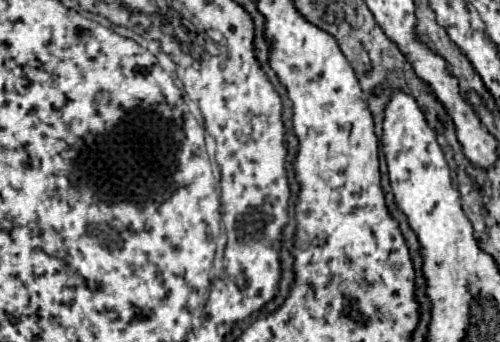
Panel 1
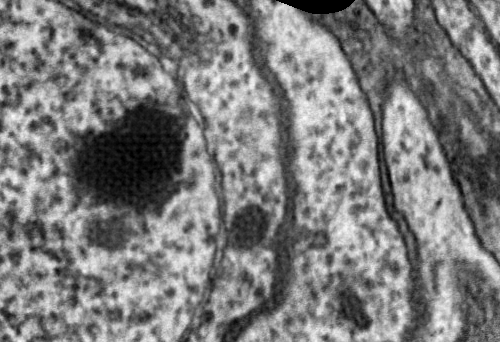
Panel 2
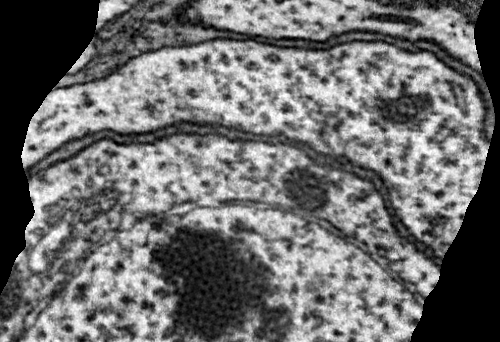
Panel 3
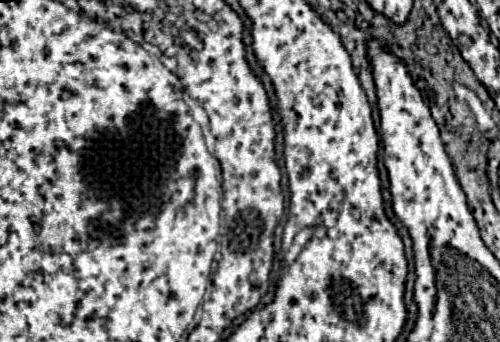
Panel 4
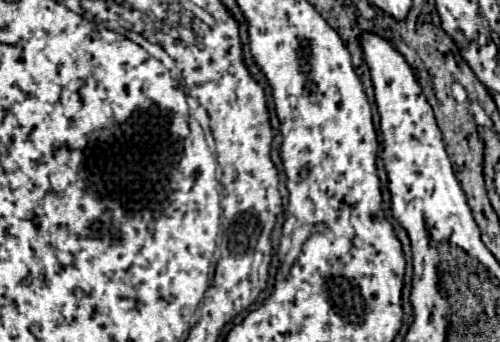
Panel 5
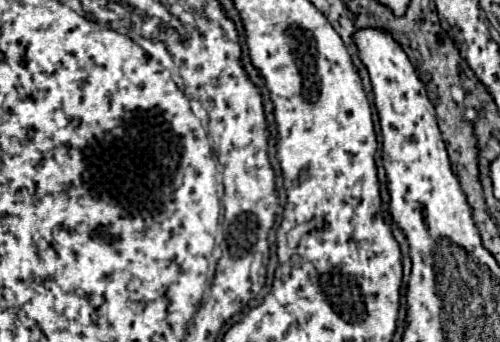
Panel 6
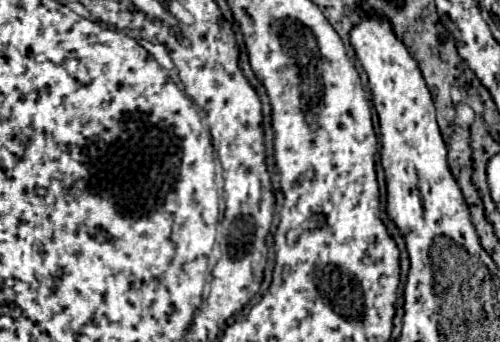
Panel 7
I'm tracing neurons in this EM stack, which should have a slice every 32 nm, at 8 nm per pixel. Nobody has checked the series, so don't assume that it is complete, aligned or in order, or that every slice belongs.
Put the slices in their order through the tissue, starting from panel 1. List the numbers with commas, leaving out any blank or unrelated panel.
1, 2, 3, 4, 5, 6, 7

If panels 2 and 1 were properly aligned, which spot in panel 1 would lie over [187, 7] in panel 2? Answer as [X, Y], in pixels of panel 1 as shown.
[187, 7]

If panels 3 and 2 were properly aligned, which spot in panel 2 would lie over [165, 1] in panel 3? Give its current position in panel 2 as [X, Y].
[393, 46]

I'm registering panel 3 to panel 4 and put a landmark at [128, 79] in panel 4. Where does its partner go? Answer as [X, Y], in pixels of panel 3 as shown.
[130, 266]

